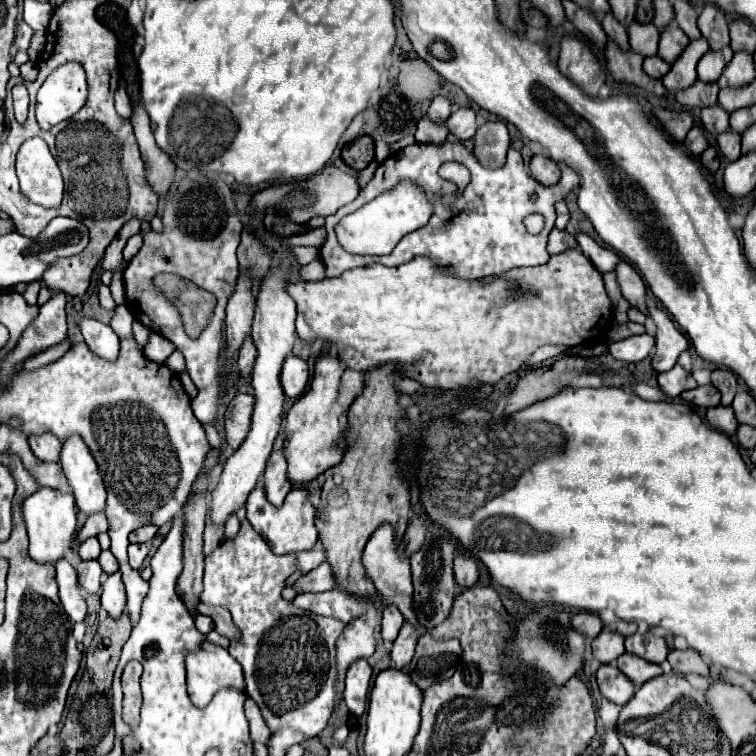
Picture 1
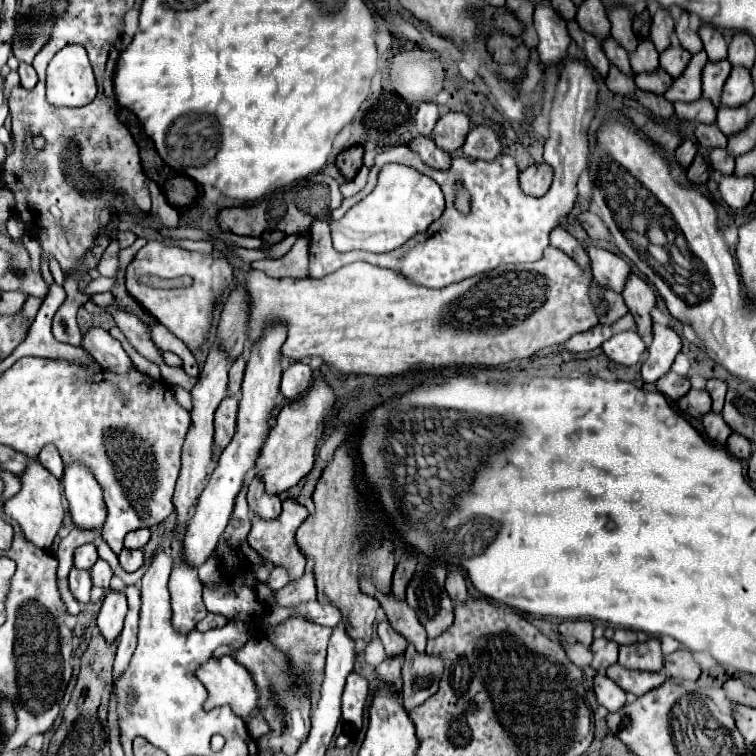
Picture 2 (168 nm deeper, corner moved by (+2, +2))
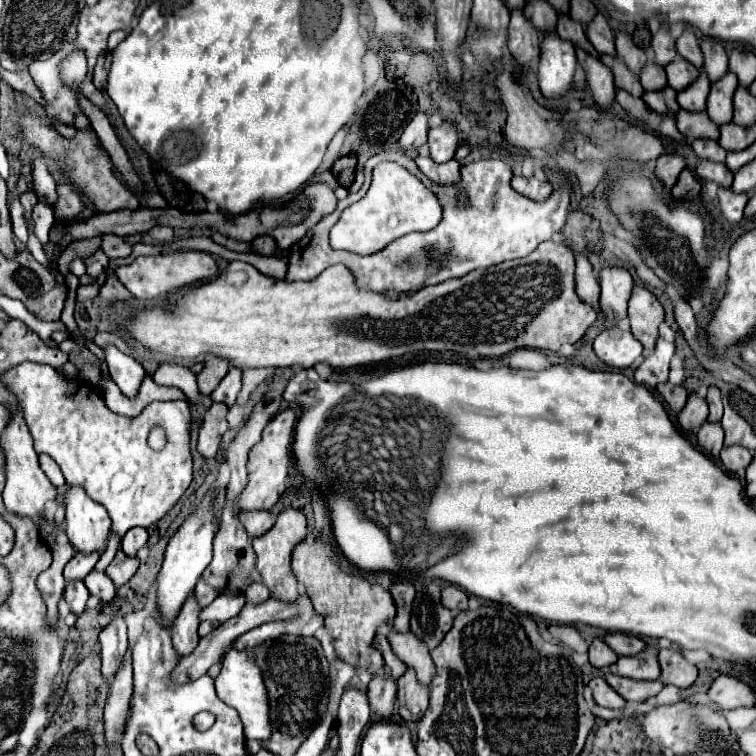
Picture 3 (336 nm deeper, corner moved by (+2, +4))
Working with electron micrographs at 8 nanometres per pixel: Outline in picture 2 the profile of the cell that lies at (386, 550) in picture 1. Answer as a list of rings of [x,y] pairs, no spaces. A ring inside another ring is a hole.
[[[362,578],[362,588],[366,590],[366,594],[372,594],[380,600],[392,628],[400,636],[404,636],[410,644],[414,644],[420,654],[424,654],[426,630],[424,630],[424,626],[420,626],[414,610],[406,604],[406,600],[396,600],[394,596],[384,596],[384,594],[376,592],[376,588],[372,586],[372,582],[368,582],[368,578]]]

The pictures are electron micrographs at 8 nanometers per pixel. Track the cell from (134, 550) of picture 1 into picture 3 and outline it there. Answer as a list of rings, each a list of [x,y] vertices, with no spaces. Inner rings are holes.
[[[122,550],[116,552],[114,560],[110,562],[110,566],[106,568],[108,576],[112,578],[112,582],[116,586],[122,586],[126,584],[138,570],[138,558],[136,556],[126,556]]]

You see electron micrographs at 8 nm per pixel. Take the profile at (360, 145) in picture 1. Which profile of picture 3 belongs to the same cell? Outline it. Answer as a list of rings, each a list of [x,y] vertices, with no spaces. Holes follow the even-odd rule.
[[[346,154],[346,156],[338,158],[332,166],[332,174],[336,176],[338,184],[344,188],[352,186],[354,172],[356,172],[356,154]]]

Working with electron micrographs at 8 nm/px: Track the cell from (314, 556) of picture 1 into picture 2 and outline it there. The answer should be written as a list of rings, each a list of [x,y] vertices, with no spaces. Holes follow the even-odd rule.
[[[272,568],[272,572],[270,572],[270,576],[268,576],[268,588],[270,590],[280,590],[284,584],[288,584],[290,580],[288,580],[288,572],[284,570],[284,568]]]

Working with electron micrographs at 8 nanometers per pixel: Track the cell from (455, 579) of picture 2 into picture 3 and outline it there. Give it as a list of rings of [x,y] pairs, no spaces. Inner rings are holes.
[[[446,584],[442,588],[442,604],[446,608],[450,608],[452,612],[460,612],[460,610],[466,610],[468,608],[468,594],[454,586],[454,584]]]

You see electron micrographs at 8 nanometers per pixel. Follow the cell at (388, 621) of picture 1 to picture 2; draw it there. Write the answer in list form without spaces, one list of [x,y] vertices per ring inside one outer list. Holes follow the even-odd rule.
[[[380,622],[378,626],[378,636],[384,644],[384,650],[386,650],[386,656],[402,656],[408,642],[404,638],[400,638],[400,634],[396,634],[392,630],[392,626],[388,626],[388,622]]]

